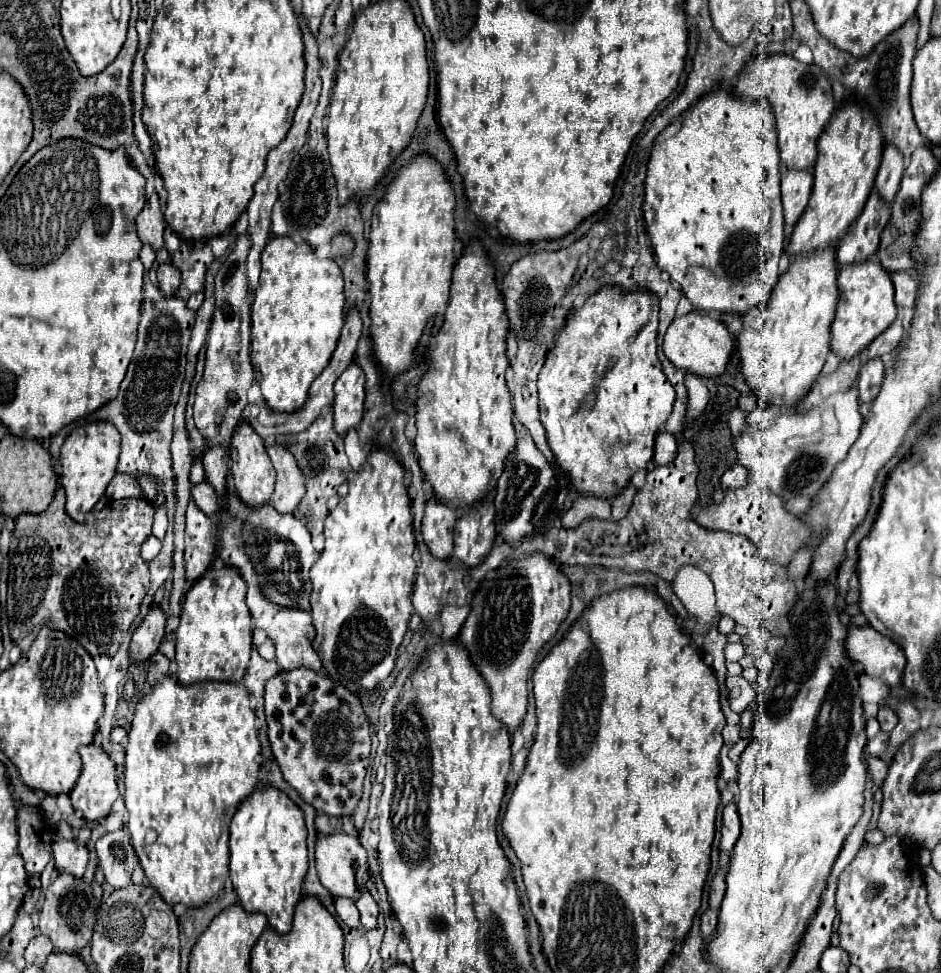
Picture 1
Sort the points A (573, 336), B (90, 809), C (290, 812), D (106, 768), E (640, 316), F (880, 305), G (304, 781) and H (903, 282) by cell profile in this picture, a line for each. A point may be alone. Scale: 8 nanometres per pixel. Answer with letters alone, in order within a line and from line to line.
A E
B D
C
F
G
H

